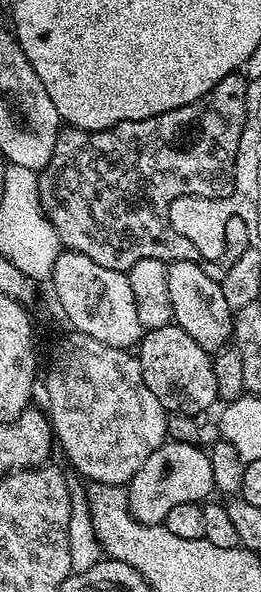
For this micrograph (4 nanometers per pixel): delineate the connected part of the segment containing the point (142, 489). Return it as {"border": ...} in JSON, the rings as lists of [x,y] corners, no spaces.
{"border":[[[166,441],[156,449],[144,461],[144,466],[133,476],[133,479],[127,484],[127,509],[130,514],[144,525],[159,525],[165,522],[165,519],[177,503],[192,501],[195,503],[205,500],[209,492],[213,492],[214,480],[212,479],[211,463],[209,454],[199,446],[182,444],[179,441]]]}

